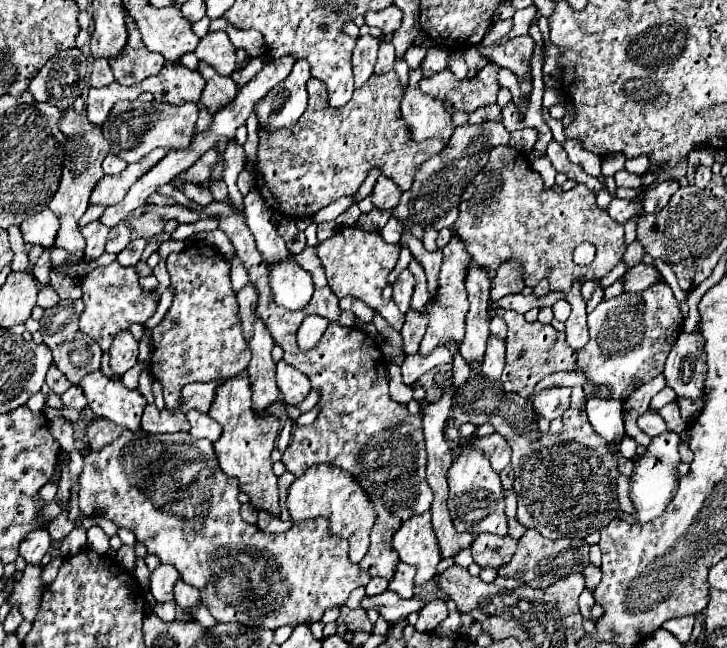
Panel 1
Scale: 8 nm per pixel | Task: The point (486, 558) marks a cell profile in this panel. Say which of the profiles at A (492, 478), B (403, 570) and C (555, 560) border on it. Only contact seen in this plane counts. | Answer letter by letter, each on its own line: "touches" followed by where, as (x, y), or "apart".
A: touches (491, 533)
B: apart
C: touches (511, 557)

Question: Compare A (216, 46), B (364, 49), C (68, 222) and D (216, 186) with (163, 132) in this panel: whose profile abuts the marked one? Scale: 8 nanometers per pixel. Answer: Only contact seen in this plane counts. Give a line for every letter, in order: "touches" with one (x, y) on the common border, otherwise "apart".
A: apart
B: apart
C: touches (105, 139)
D: apart

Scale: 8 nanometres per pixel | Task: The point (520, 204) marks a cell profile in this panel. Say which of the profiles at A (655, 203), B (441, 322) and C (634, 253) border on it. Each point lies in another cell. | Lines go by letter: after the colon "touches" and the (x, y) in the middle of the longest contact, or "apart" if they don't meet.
A: apart
B: touches (465, 245)
C: touches (624, 252)

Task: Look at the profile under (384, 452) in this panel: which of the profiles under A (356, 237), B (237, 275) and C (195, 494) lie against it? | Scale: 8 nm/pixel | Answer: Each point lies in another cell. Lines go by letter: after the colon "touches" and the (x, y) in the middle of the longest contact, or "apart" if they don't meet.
A: touches (325, 273)
B: touches (244, 267)
C: touches (364, 570)

